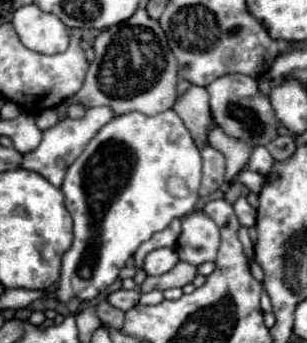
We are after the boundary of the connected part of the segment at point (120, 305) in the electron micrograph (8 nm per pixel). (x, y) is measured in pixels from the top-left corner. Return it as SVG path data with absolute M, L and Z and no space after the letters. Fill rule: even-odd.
M119 289L119 291L113 291L113 293L109 293L107 295L107 301L113 305L113 307L117 307L117 309L121 309L121 311L129 311L133 305L137 305L137 301L139 301L139 291L137 289L133 289L133 291L127 291L127 289Z

